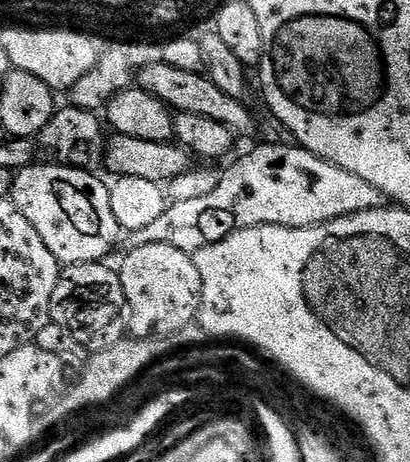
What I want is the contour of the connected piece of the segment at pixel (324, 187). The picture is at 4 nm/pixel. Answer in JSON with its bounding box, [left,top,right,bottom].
[126,143,386,255]

